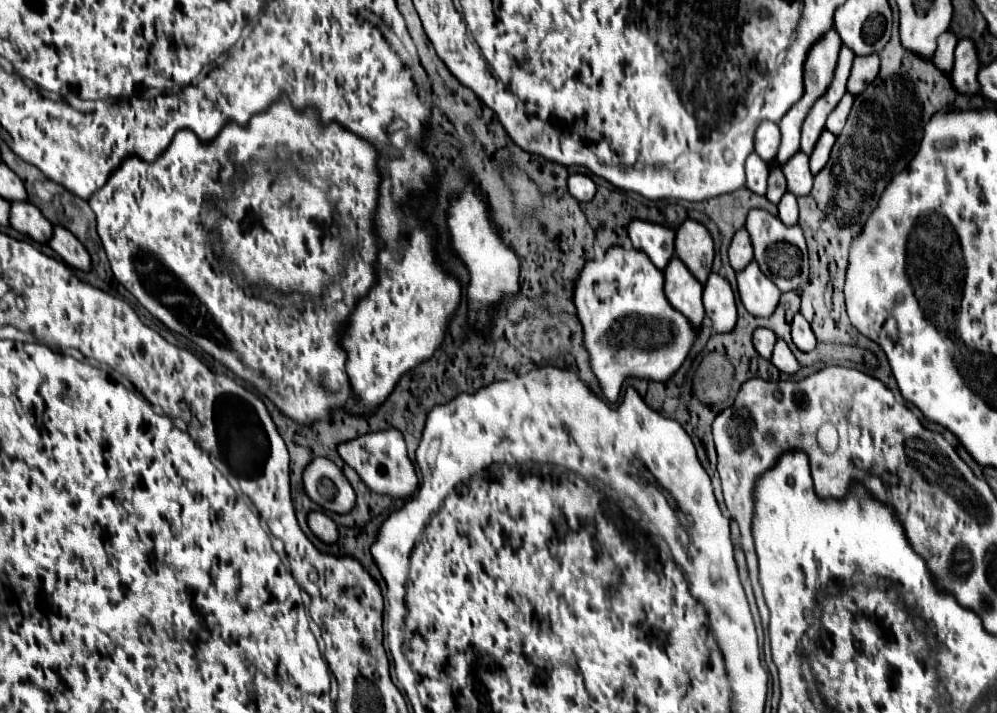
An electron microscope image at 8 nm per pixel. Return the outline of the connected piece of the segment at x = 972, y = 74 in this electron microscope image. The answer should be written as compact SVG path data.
M961 39L955 49L955 65L951 71L951 81L961 93L977 93L979 91L977 73L979 73L977 49L973 47L973 43L969 43L969 39Z

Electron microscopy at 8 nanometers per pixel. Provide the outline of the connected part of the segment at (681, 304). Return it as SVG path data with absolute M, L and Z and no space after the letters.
M673 257L665 267L665 295L673 307L691 319L693 325L703 321L703 285L689 275L689 269L681 265L681 259L677 257Z

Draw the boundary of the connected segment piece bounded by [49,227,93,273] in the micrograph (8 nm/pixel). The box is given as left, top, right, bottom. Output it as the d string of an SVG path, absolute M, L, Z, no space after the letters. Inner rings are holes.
M63 227L53 229L53 237L49 239L49 247L55 253L59 253L69 267L79 269L83 273L89 273L93 269L93 259L89 255L89 251L83 247L83 243L71 231L65 231Z

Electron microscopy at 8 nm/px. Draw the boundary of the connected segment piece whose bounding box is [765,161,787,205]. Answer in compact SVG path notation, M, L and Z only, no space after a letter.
M775 161L773 165L771 165L771 175L769 175L769 187L767 187L767 199L771 201L771 203L779 203L781 201L781 197L783 197L783 193L787 191L787 187L785 187L785 175L783 175L783 171L781 171L781 165Z

